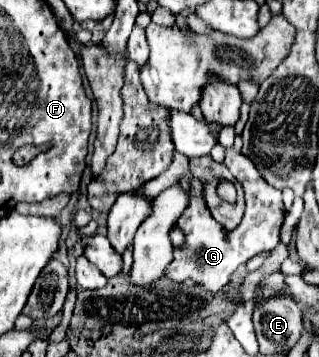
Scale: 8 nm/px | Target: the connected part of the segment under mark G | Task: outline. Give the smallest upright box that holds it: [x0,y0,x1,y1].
[165,149,285,295]

